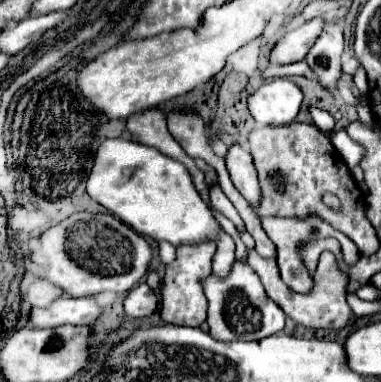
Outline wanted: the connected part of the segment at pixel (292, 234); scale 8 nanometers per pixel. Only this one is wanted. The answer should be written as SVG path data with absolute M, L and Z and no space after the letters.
M262 218L262 228L264 232L268 234L268 238L274 242L276 250L278 250L278 256L276 256L276 262L278 262L278 268L280 268L280 276L284 280L284 284L294 290L294 292L310 292L312 286L314 286L314 280L308 276L304 264L300 262L300 256L298 256L298 242L300 240L316 240L316 238L336 238L340 242L340 248L342 248L342 254L344 254L344 264L346 266L354 266L360 258L354 242L350 238L346 238L342 232L334 230L332 226L326 226L326 222L320 222L320 218L306 218L306 220L298 220L298 218Z

